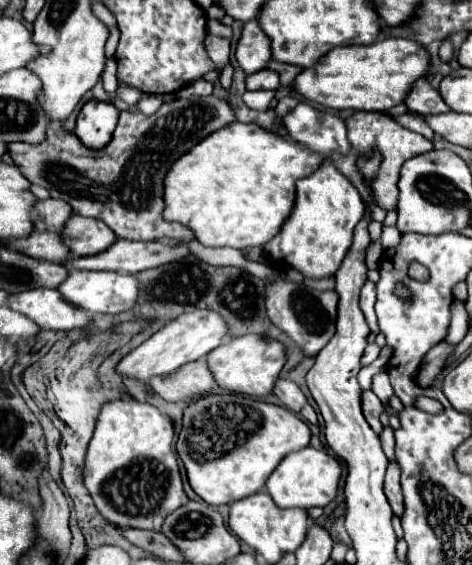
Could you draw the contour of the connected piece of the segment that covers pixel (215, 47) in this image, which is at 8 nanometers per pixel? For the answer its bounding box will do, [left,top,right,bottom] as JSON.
[204,34,230,74]

